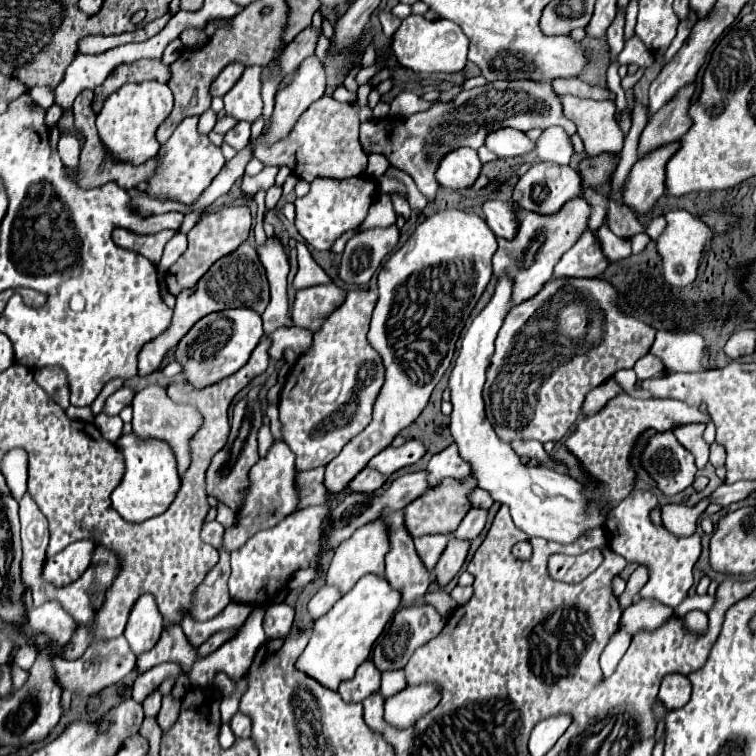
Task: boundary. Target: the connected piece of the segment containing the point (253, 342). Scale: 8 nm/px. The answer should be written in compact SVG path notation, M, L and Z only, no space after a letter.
M241 307L241 309L225 309L219 313L209 313L201 321L197 321L191 327L191 331L179 341L175 361L183 365L183 375L191 385L207 387L241 369L249 361L261 337L263 337L261 315L255 313L253 309Z

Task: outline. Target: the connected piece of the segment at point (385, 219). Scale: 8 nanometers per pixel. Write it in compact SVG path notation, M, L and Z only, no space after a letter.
M379 195L373 201L373 205L369 209L369 215L361 223L359 231L367 231L367 229L375 229L375 227L387 227L387 225L395 225L395 223L397 223L397 213L393 209L391 197L389 195Z

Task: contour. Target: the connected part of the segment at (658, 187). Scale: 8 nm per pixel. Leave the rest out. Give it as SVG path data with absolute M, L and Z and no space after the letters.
M679 141L643 155L633 165L629 181L625 185L623 203L629 205L635 213L649 211L665 193L665 165L675 149L679 149Z

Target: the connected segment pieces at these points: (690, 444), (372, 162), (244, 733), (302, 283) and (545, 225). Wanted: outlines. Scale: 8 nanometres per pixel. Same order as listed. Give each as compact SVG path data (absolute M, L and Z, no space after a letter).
M683 425L683 427L677 427L673 431L675 437L677 437L677 441L689 453L693 453L695 465L699 469L703 469L705 463L707 463L707 459L709 459L709 445L703 439L703 431L705 431L705 425Z
M369 155L369 167L367 167L367 175L371 177L379 177L389 169L389 161L383 155Z
M235 713L235 717L231 719L231 729L233 729L235 737L247 739L251 735L251 719L243 713Z
M297 243L297 257L299 257L299 271L297 271L295 281L293 281L295 291L299 291L303 287L319 285L319 283L331 283L327 273L313 261L305 243Z
M573 199L567 205L563 205L563 209L557 215L551 217L539 213L525 213L519 235L513 241L505 241L501 237L497 239L499 249L493 255L493 277L499 279L507 275L513 281L513 305L519 305L519 301L535 297L535 293L543 289L543 285L551 279L553 267L557 265L559 257L563 257L563 253L571 249L571 245L579 239L579 233L583 233L583 229L587 227L589 215L591 207L587 205L587 201Z

